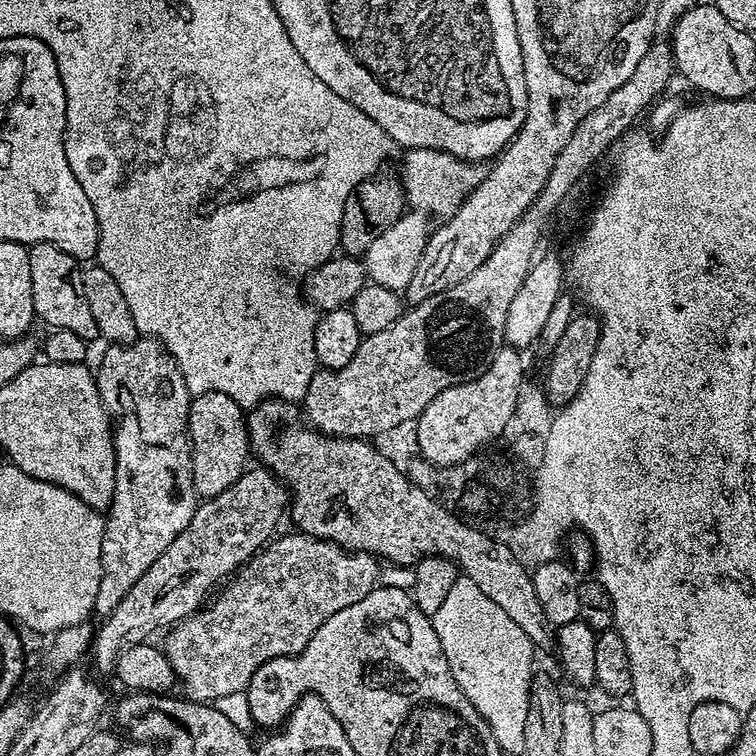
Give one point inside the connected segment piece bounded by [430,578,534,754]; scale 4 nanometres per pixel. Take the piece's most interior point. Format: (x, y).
(491, 660)

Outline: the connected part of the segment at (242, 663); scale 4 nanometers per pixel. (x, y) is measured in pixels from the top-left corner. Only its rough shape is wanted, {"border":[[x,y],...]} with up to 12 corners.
{"border":[[299,530],[162,647],[187,699],[245,691],[381,583]]}

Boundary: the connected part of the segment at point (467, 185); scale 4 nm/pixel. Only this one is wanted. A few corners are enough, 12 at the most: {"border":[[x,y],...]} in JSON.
{"border":[[433,148],[403,155],[407,207],[447,218],[486,175]]}

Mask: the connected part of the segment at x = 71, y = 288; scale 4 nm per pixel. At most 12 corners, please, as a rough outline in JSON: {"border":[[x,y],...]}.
{"border":[[34,244],[30,290],[37,317],[89,342],[98,322],[78,283],[78,261]]}

